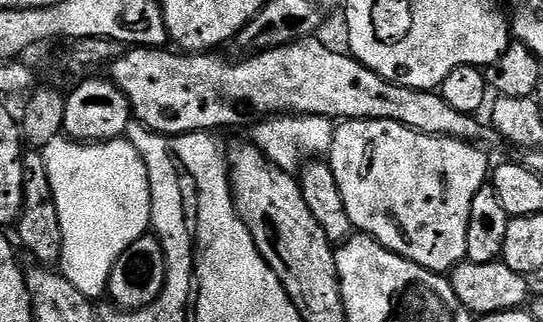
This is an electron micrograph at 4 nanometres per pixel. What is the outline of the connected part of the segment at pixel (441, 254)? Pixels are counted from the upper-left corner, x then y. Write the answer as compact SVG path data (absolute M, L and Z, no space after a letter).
M347 119L336 124L327 162L335 173L339 193L343 193L347 217L351 217L360 234L370 235L387 250L428 271L448 273L465 259L471 201L491 175L491 162L477 145L449 135L412 131L407 125L399 125L399 121Z

